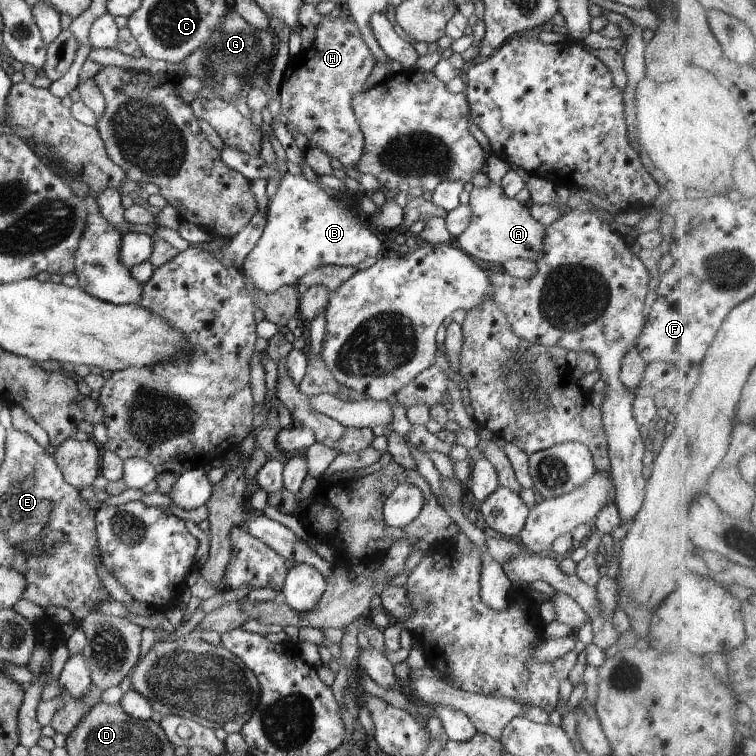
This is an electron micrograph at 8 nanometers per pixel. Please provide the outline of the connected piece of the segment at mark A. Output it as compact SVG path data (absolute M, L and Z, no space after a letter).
M490 182L486 187L474 187L470 192L468 204L472 208L472 220L456 240L464 254L476 260L500 265L513 258L530 262L538 260L546 227L532 218L527 204L506 196L503 188L494 182Z

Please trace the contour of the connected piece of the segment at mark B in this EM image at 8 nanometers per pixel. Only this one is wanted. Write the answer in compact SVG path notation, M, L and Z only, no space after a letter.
M223 146L220 154L222 162L228 168L239 172L249 181L278 179L277 192L271 198L268 210L266 210L267 221L262 236L258 239L256 246L248 252L240 268L243 276L247 277L250 287L258 288L262 292L276 292L284 285L297 286L302 276L315 268L326 265L357 267L368 256L375 257L379 255L380 250L385 248L379 233L373 230L367 221L362 221L352 210L342 206L338 199L332 198L326 190L322 190L318 182L308 181L302 174L292 175L290 172L280 176L278 167L268 165L260 155L250 156L232 146Z

